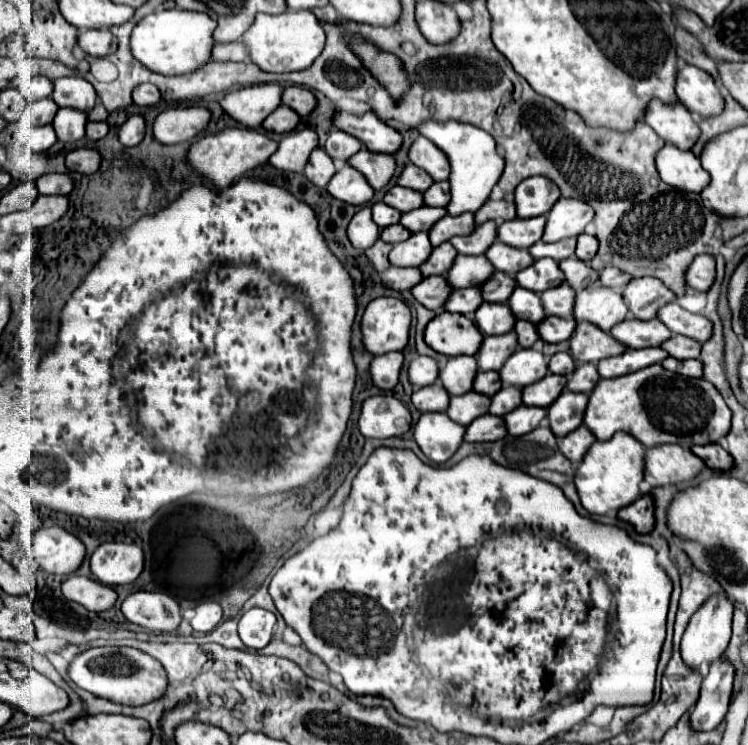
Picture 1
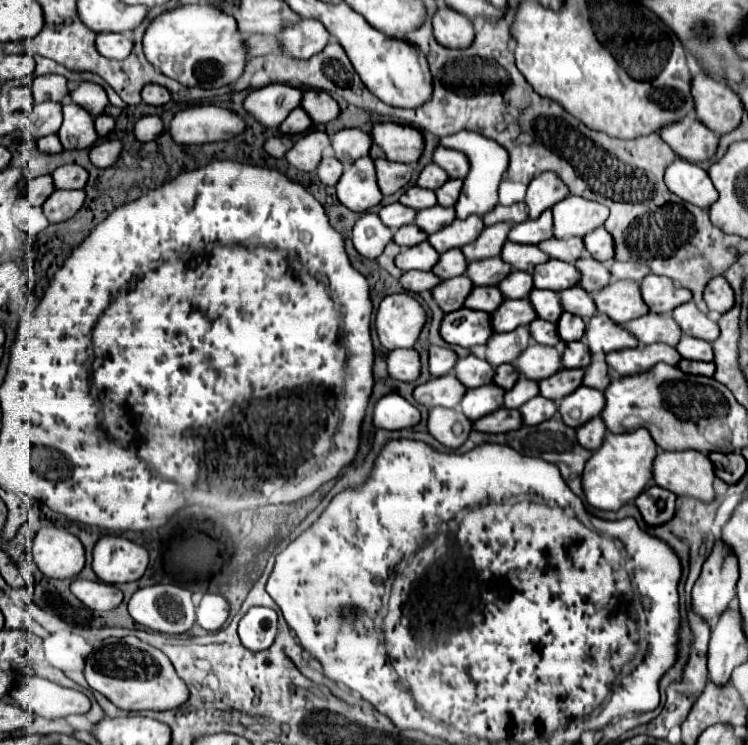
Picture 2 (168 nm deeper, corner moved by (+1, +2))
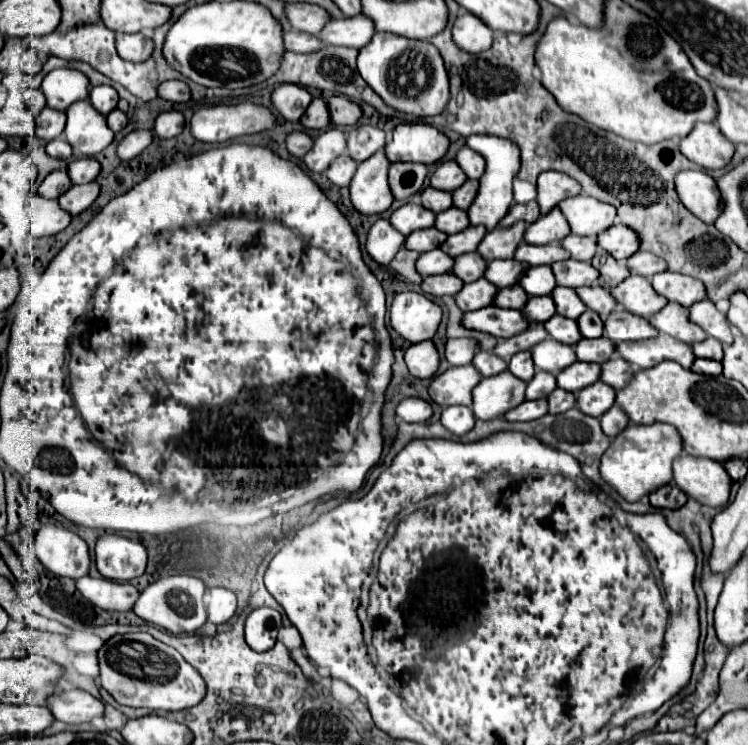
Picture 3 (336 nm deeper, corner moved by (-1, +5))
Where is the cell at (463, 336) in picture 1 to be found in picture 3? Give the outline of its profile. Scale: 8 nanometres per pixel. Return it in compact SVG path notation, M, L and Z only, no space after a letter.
M488 305L478 311L464 313L462 327L470 331L482 331L494 337L512 337L516 333L522 333L528 327L528 321L524 321L524 315L520 311Z

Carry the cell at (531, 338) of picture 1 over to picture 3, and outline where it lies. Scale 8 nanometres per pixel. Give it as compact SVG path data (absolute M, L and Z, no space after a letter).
M552 315L546 323L544 323L548 335L560 343L566 345L574 345L576 341L580 341L580 331L576 321L568 319L568 317L560 317L560 315Z

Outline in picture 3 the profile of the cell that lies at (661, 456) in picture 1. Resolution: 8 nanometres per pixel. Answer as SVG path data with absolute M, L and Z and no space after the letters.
M680 455L674 465L674 483L692 499L708 507L724 507L730 495L732 479L722 463L692 455Z

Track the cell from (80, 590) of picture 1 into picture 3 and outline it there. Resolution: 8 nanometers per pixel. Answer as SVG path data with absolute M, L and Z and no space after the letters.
M82 577L76 581L76 587L90 603L106 611L130 611L138 597L130 583L114 583L110 579Z

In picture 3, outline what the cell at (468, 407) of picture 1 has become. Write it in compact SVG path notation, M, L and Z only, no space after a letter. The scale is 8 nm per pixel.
M504 371L496 377L488 377L488 379L482 379L474 391L472 391L472 411L476 415L476 419L496 419L500 415L504 415L508 409L514 409L516 405L520 405L524 401L524 381L512 377L512 373Z

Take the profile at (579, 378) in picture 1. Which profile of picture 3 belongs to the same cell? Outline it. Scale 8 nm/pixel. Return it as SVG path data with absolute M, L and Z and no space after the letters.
M612 353L612 357L610 357L606 363L602 363L600 367L602 367L600 381L608 383L608 385L614 387L614 389L624 387L626 381L628 381L628 379L632 377L632 373L634 373L634 369L632 369L622 357L614 357L614 353Z

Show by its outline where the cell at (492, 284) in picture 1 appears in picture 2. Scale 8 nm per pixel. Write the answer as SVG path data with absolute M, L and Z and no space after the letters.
M512 272L508 278L502 280L498 286L506 298L526 298L528 292L534 288L534 278L530 272Z

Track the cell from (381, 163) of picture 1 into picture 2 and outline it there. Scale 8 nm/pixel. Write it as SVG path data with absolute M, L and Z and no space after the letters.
M374 160L376 172L378 172L378 186L384 196L390 196L398 192L400 188L406 188L412 180L414 166L412 164L400 164L400 162L388 162L388 160Z

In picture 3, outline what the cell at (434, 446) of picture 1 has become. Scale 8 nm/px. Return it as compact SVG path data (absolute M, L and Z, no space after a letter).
M444 407L440 423L450 433L460 437L460 435L466 435L474 427L476 419L474 419L474 413L468 407Z

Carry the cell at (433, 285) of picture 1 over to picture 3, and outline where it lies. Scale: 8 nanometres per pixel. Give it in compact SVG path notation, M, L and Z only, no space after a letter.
M480 277L472 283L464 283L464 287L454 295L454 301L462 311L476 311L490 305L494 293L496 287L484 277Z

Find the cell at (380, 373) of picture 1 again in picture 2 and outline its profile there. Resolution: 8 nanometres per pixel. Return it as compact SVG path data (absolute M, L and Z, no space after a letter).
M394 350L388 356L388 372L392 378L402 382L412 382L420 376L420 354L418 350Z

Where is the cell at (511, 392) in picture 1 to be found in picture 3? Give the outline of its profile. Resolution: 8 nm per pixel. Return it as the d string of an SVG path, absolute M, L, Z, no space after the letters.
M536 373L528 385L526 385L526 401L532 399L542 399L548 393L552 393L552 389L556 389L556 379L550 373Z

